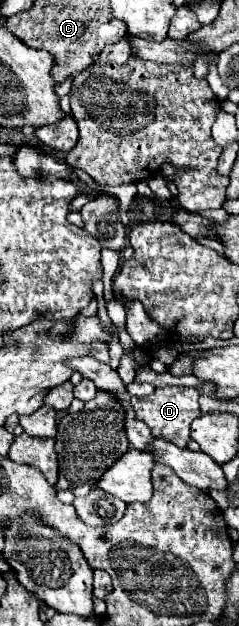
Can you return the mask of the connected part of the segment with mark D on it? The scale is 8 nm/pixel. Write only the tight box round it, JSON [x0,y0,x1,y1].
[132,386,202,448]

